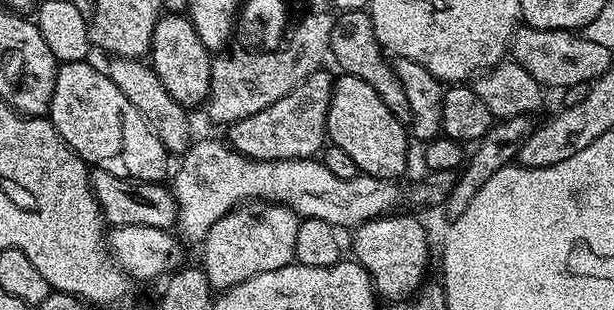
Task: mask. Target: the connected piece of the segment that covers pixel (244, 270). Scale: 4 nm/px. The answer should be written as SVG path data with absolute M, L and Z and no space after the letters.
M240 203L234 211L221 217L221 221L209 229L202 241L201 266L207 274L209 285L216 292L222 293L233 285L241 285L241 281L249 281L249 277L257 277L257 273L269 273L269 269L281 269L292 263L300 222L300 216L279 203Z

